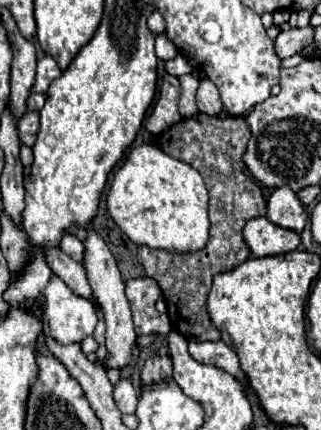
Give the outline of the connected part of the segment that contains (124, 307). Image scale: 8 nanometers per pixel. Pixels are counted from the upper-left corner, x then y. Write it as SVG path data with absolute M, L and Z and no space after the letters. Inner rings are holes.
M86 229L86 239L84 243L84 259L82 265L86 269L88 275L88 283L92 287L92 297L98 301L98 305L104 311L104 319L106 319L106 347L108 347L108 359L106 359L106 367L124 367L130 361L130 349L136 341L136 333L132 327L132 315L130 315L130 305L128 299L124 295L124 283L120 277L120 271L116 267L116 259L110 253L108 245L104 243L104 239L92 229Z

